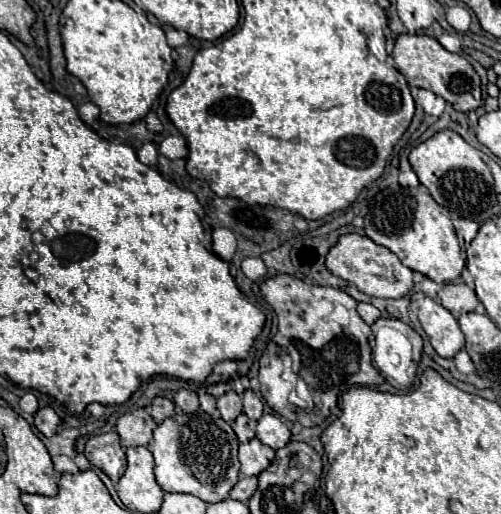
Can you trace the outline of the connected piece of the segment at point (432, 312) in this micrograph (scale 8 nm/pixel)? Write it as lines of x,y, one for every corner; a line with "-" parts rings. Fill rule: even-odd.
412,293
410,309
416,313
422,329
430,337
440,357
454,357
464,347
464,333
454,315
424,293

